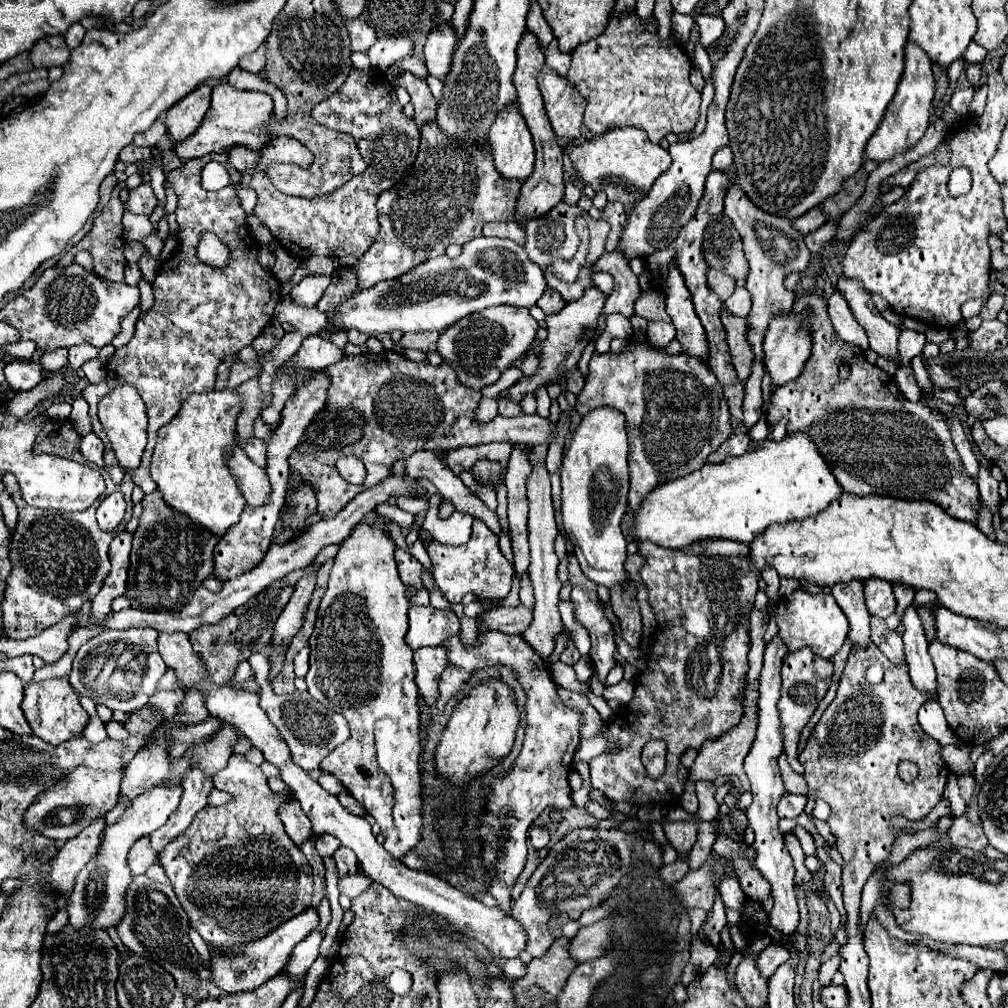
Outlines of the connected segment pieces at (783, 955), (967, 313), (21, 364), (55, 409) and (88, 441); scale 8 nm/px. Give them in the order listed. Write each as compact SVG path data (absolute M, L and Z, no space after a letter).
M772 941L764 951L760 951L758 955L758 969L764 977L770 977L784 961L790 959L790 951L786 947L782 947L778 941Z
M972 299L972 301L966 301L964 305L962 305L962 319L966 321L966 319L970 319L970 317L974 317L974 315L978 315L980 313L980 307L984 305L986 301L984 299Z
M12 361L4 367L4 375L14 389L28 391L40 383L42 367L38 361Z
M60 401L60 403L52 403L48 409L46 409L46 413L50 415L50 417L62 417L62 419L68 419L68 415L70 415L70 403L68 401Z
M88 433L82 437L82 445L80 445L80 451L86 459L90 459L92 463L104 463L102 461L102 453L104 453L104 443L102 439L96 435L96 433Z

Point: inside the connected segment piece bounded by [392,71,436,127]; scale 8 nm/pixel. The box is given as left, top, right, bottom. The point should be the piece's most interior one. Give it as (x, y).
(424, 104)

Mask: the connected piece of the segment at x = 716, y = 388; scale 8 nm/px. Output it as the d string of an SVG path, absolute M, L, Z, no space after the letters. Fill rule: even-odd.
M634 341L622 353L592 357L590 375L578 393L576 411L586 415L596 407L620 409L626 417L630 443L628 503L632 509L640 505L652 487L700 469L706 457L732 433L720 383L702 361L650 351L646 345Z

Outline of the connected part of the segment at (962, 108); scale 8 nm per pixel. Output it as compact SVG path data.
M972 87L958 89L958 91L954 91L954 95L950 99L950 107L956 111L956 115L966 115L972 97L974 97L974 89Z

